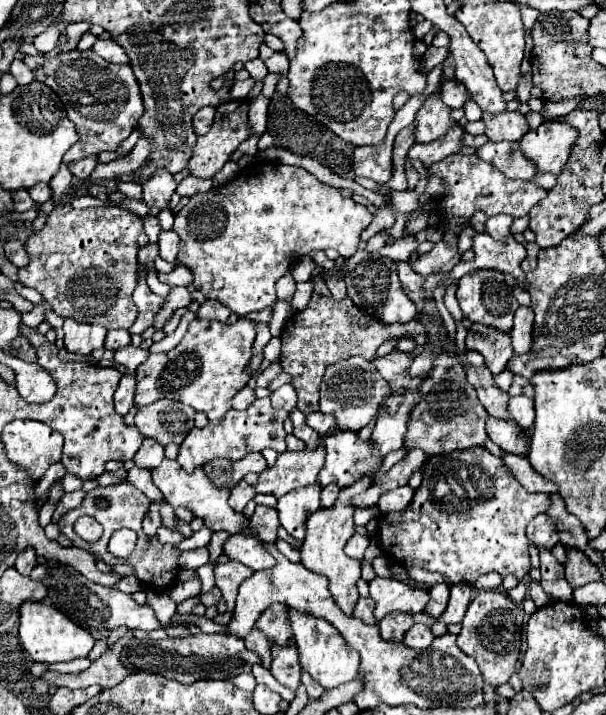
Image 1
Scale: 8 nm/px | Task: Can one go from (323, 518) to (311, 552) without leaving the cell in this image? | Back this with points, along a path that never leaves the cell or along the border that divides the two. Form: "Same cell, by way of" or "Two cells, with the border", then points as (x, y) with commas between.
Same cell, by way of (315, 543)

